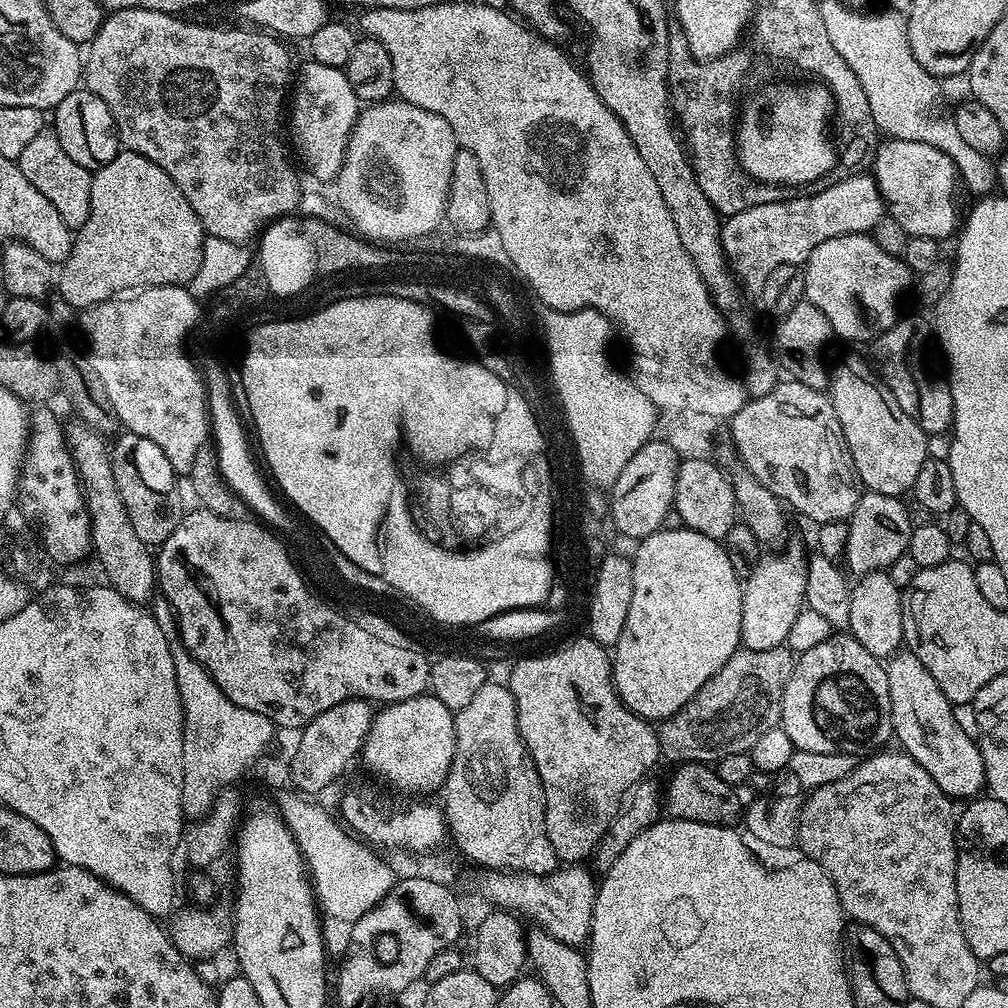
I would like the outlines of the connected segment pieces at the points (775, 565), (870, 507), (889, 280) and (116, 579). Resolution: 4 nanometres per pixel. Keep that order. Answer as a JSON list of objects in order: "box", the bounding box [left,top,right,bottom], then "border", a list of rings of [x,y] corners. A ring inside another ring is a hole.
[{"box":[740,542,808,650],"border":[[[794,542],[777,554],[765,555],[742,584],[744,593],[744,621],[740,627],[743,647],[750,650],[770,650],[781,647],[790,634],[794,618],[805,607],[808,556]],[[781,592],[784,596],[776,596]]]},{"box":[842,491,913,578],"border":[[[865,491],[861,495],[854,514],[846,521],[848,537],[846,538],[846,550],[842,557],[847,571],[853,577],[859,578],[871,572],[883,572],[899,556],[907,553],[913,527],[904,505],[905,501],[899,496],[870,491]]]},{"box":[803,234,908,341],"border":[[[868,234],[830,238],[819,244],[803,265],[804,299],[826,314],[837,337],[871,341],[897,322],[900,295],[908,288],[904,262],[899,256],[886,254]]]},{"box":[64,423,158,605],"border":[[[73,423],[64,428],[64,438],[72,451],[76,476],[80,479],[80,488],[84,491],[84,505],[92,527],[91,551],[94,556],[96,552],[100,559],[100,564],[108,575],[107,583],[113,590],[122,594],[122,598],[132,604],[147,605],[158,588],[153,553],[149,545],[144,544],[138,534],[134,534],[134,526],[130,526],[130,514],[126,514],[122,494],[118,494],[118,482],[114,482],[112,457],[109,445],[104,445],[105,437],[84,423]]]}]

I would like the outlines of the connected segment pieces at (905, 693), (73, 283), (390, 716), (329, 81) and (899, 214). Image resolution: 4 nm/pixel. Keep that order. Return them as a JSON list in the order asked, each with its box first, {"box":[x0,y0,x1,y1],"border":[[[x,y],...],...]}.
[{"box":[884,650,986,801],"border":[[[901,650],[896,655],[889,656],[884,664],[884,669],[886,670],[886,682],[890,686],[890,714],[892,715],[892,734],[895,743],[900,743],[897,745],[908,755],[912,756],[914,762],[918,762],[918,766],[922,766],[922,770],[926,770],[926,774],[930,774],[930,778],[934,778],[934,782],[938,782],[938,786],[949,798],[955,798],[957,801],[959,801],[958,799],[967,801],[969,798],[979,797],[986,788],[984,783],[984,759],[980,753],[979,743],[958,726],[954,706],[948,701],[946,694],[942,694],[942,690],[938,690],[938,682],[934,682],[934,677],[930,674],[930,670],[926,670],[926,666],[922,666],[922,662],[918,662],[916,655],[907,650]]]},{"box":[58,150,205,310],"border":[[[121,150],[115,158],[106,162],[106,166],[92,172],[90,218],[86,218],[84,225],[75,233],[70,254],[65,258],[64,263],[59,265],[58,292],[70,306],[77,310],[83,310],[93,308],[104,300],[110,300],[141,288],[153,288],[154,286],[166,286],[167,284],[187,286],[194,278],[194,274],[198,274],[198,262],[202,262],[202,246],[204,245],[205,235],[202,222],[198,222],[198,214],[194,214],[194,206],[190,206],[190,202],[186,202],[186,194],[182,194],[182,190],[178,190],[178,186],[174,186],[174,178],[170,178],[170,174],[166,174],[166,170],[162,170],[162,166],[150,162],[150,158],[146,158],[137,152]]]},{"box":[362,694,456,792],"border":[[[431,694],[415,696],[397,704],[381,707],[373,715],[372,725],[362,751],[362,761],[376,776],[385,776],[400,792],[436,792],[443,789],[456,749],[456,718],[452,711]]]},{"box":[290,59,362,182],"border":[[[309,59],[307,63],[301,68],[299,65],[294,95],[290,100],[292,132],[296,135],[296,148],[300,151],[301,158],[308,163],[309,170],[318,179],[332,182],[340,175],[344,165],[348,136],[360,116],[362,102],[354,94],[354,86],[350,86],[342,68],[322,66],[322,62],[313,59]]]},{"box":[871,139,962,240],"border":[[[885,139],[876,152],[871,171],[876,178],[887,215],[898,221],[909,237],[925,236],[928,240],[944,240],[957,231],[962,212],[956,209],[958,173],[954,162],[942,150],[926,142]]]}]

